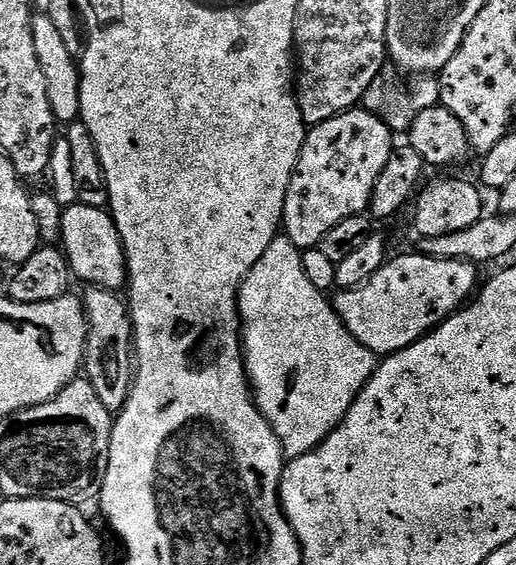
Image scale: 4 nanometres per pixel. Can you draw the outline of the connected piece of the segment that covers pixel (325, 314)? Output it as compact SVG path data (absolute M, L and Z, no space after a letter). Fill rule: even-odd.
M277 234L274 242L270 242L266 254L262 254L262 258L258 258L254 270L250 270L250 274L246 274L246 278L240 284L240 322L244 345L244 369L248 371L248 383L252 395L256 398L258 410L266 418L266 422L270 422L274 434L280 439L281 446L284 447L284 455L288 458L295 458L307 452L316 451L316 447L337 428L342 422L342 418L346 418L350 406L354 406L358 394L366 386L368 379L376 373L378 363L376 353L371 352L366 346L362 346L362 342L358 342L358 338L354 338L350 334L350 330L346 330L342 318L338 318L333 301L325 293L320 292L318 286L312 285L310 278L306 278L306 270L302 270L303 257L302 249L294 246L294 242L290 242L288 236Z

